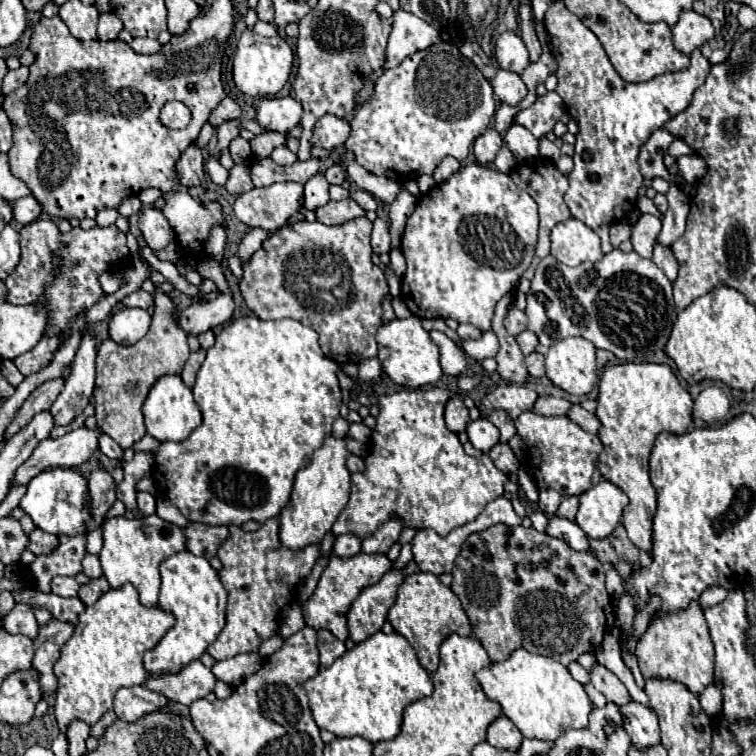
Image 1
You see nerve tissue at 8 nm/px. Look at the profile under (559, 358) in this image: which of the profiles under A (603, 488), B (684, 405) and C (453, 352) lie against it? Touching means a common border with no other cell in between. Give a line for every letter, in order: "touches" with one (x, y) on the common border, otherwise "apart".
A: apart
B: touches (597, 381)
C: apart

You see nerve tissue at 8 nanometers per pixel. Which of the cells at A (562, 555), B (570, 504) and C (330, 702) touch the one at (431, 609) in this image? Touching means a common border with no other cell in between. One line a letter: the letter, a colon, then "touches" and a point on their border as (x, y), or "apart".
A: touches (460, 603)
B: apart
C: touches (414, 651)

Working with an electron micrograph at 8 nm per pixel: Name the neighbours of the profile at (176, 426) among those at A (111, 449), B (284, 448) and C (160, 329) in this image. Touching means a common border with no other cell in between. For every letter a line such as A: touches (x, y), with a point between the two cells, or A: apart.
A: apart
B: touches (196, 428)
C: touches (146, 398)

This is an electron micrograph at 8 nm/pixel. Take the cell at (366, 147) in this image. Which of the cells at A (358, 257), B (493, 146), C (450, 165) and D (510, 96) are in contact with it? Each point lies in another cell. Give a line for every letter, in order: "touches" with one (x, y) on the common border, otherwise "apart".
A: apart
B: touches (476, 138)
C: touches (444, 157)
D: touches (492, 91)

